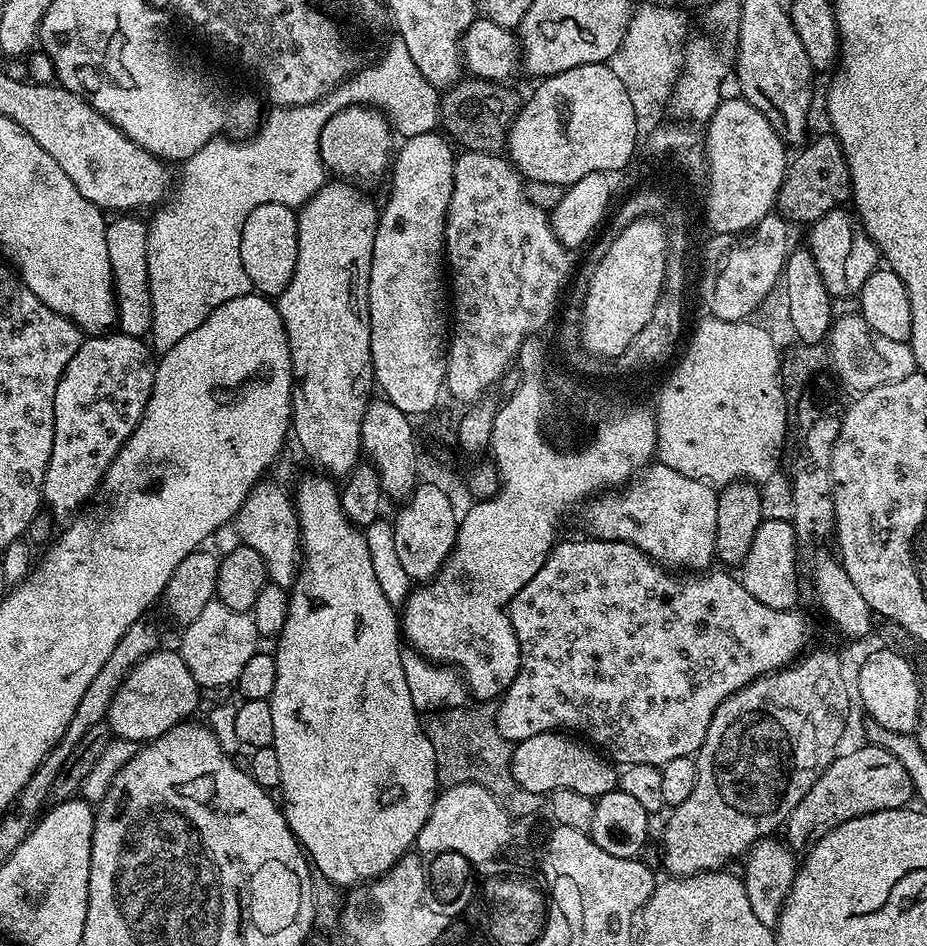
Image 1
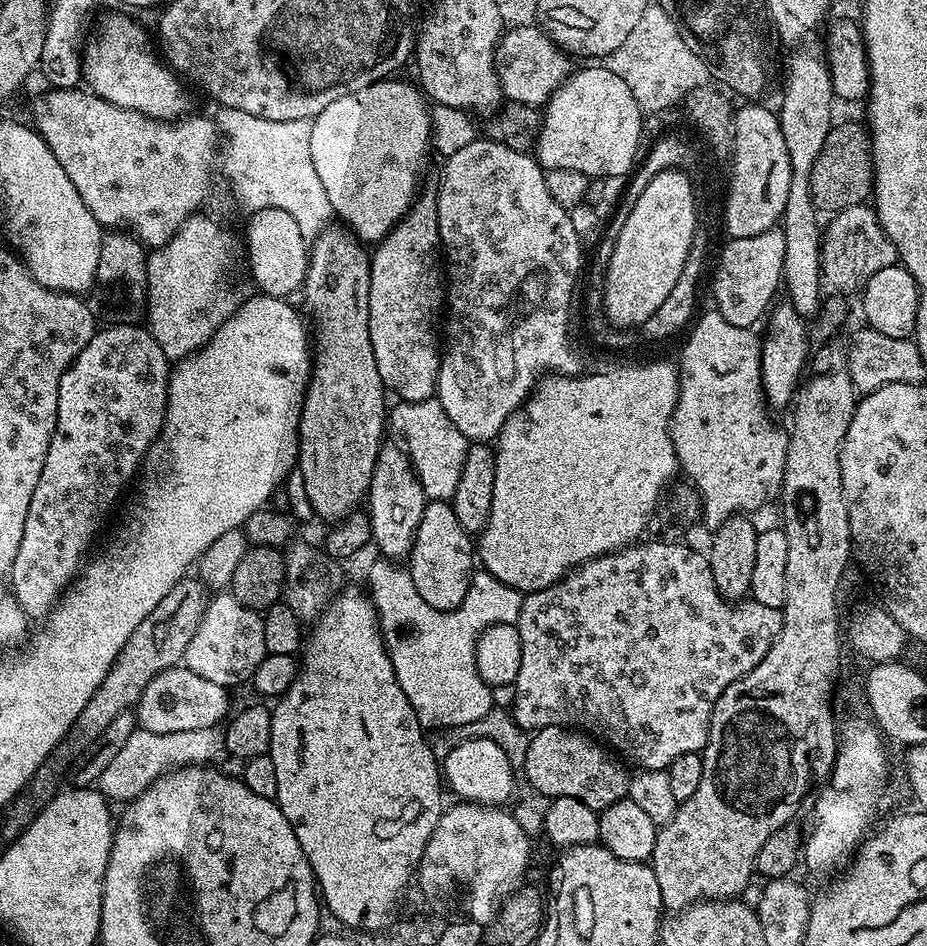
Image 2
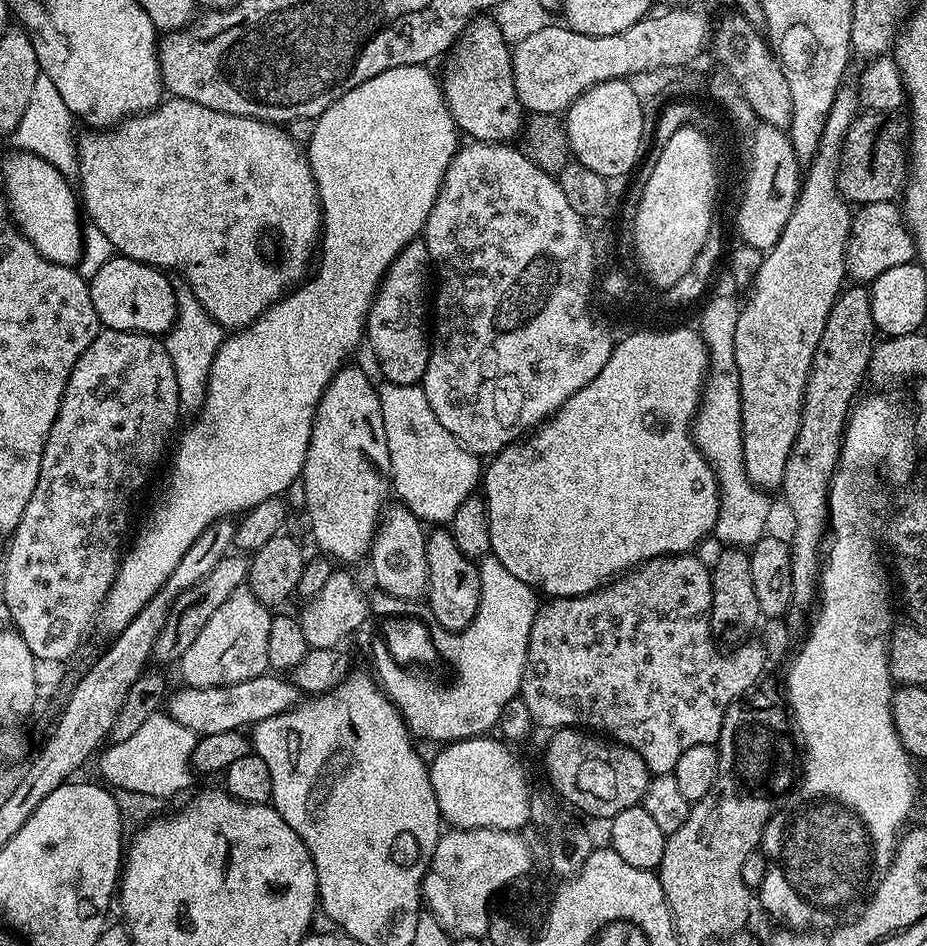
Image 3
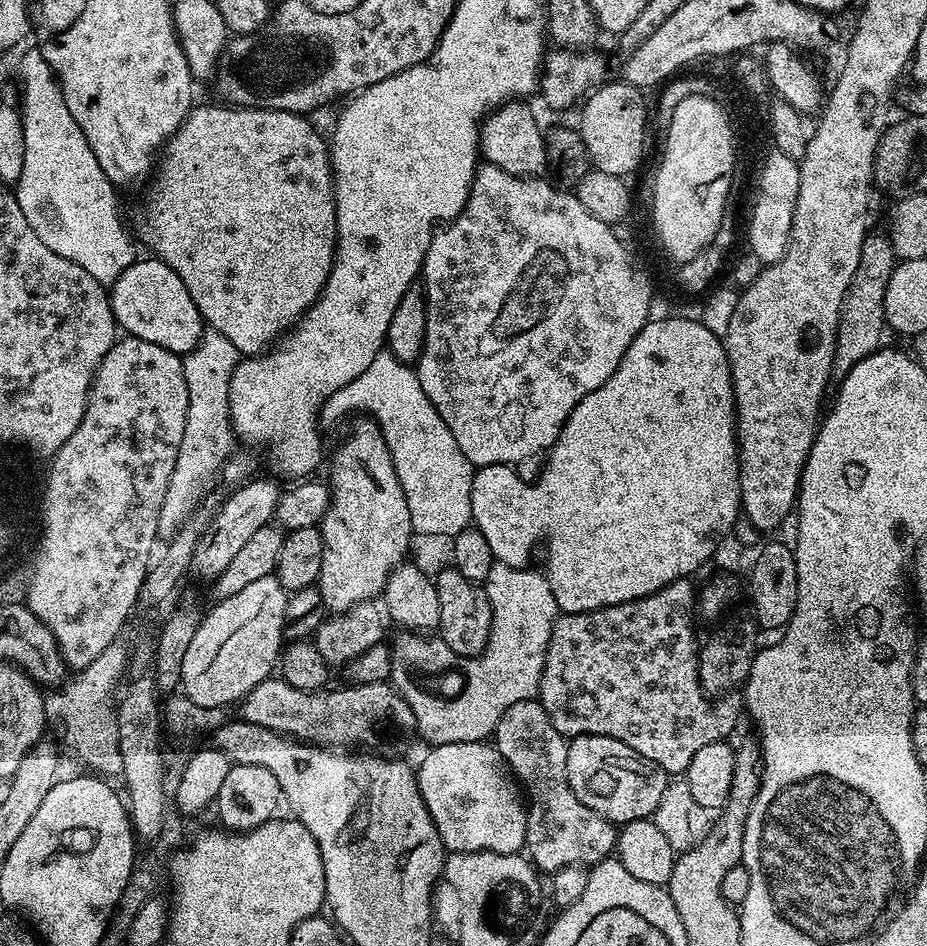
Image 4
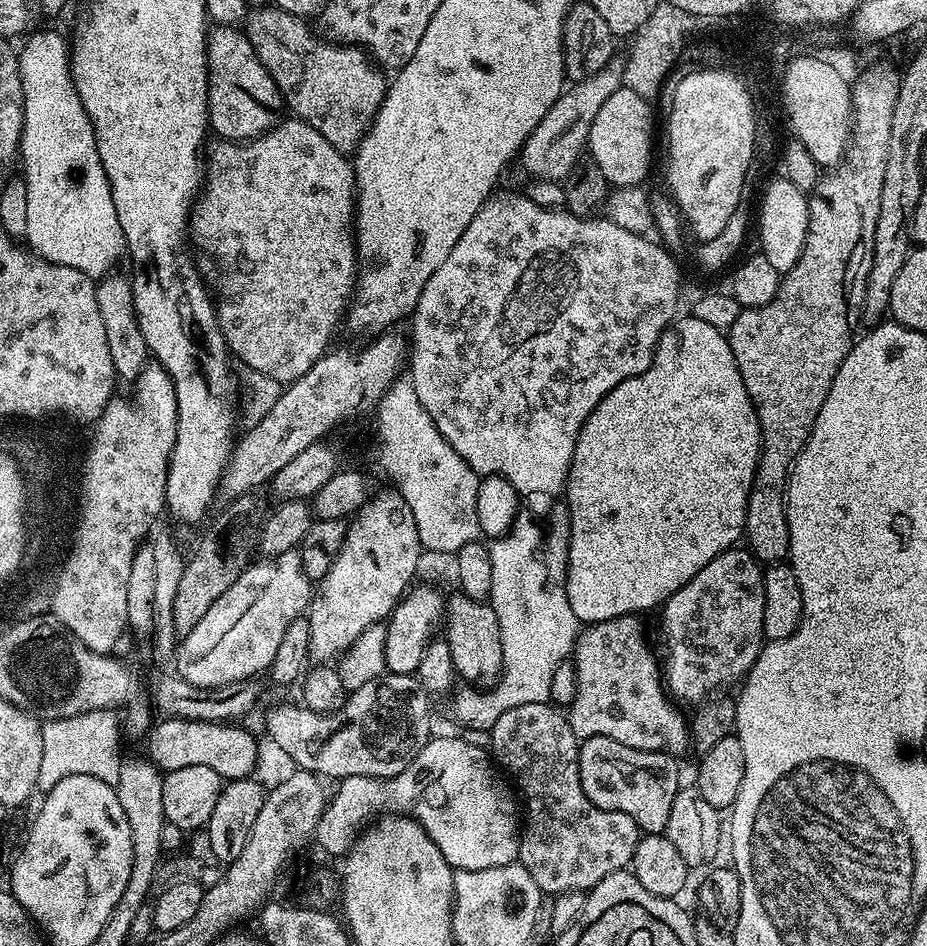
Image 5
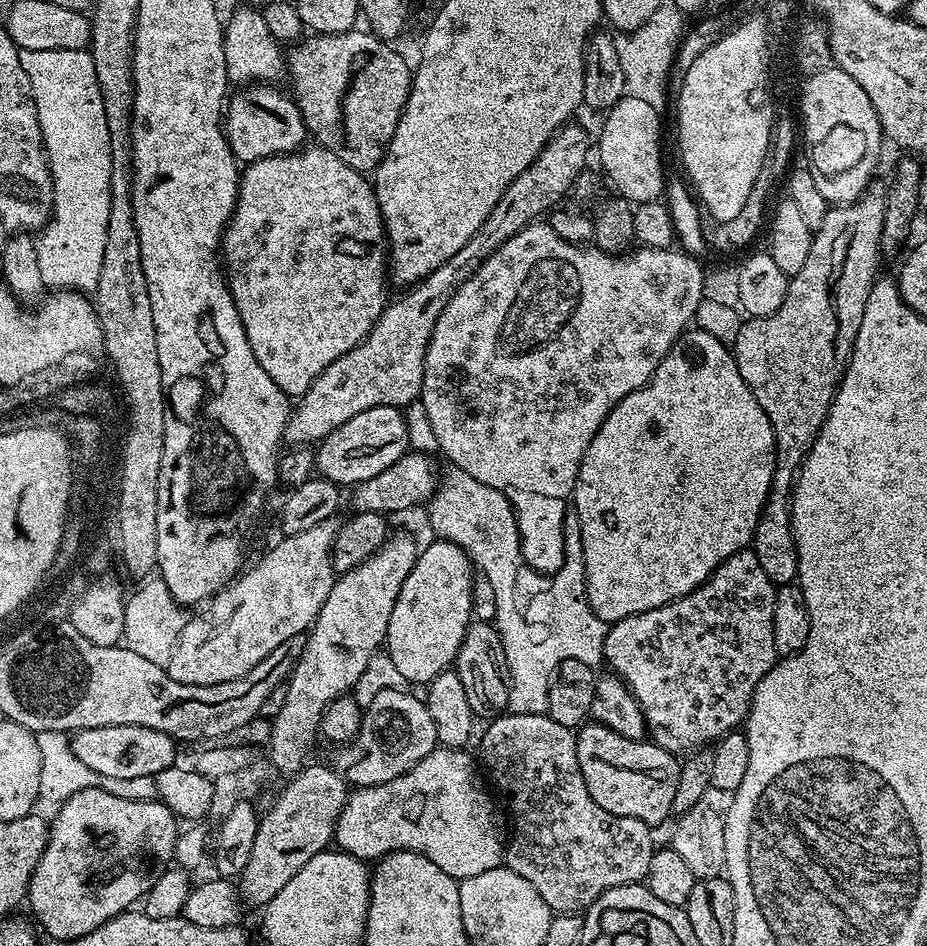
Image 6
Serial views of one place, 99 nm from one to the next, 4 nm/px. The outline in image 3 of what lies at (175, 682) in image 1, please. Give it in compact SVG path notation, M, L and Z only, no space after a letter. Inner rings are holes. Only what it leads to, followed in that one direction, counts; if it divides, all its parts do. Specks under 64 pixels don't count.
M276 674L255 676L252 680L226 684L223 688L180 686L173 696L171 693L167 697L166 711L191 732L209 736L210 734L235 732L243 729L245 727L243 724L254 726L259 720L287 712L294 704L292 692L294 693L293 685Z

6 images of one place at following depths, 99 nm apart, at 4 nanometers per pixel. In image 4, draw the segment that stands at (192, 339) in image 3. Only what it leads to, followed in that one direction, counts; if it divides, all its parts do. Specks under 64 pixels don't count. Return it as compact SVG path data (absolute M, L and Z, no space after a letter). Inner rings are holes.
M205 330L194 350L183 353L186 378L186 430L182 434L182 446L178 446L178 458L174 462L174 474L166 486L166 498L162 498L162 510L158 514L157 537L167 542L178 534L180 527L192 517L193 512L205 503L204 495L218 480L225 460L233 455L234 433L228 417L228 387L242 354L222 334Z

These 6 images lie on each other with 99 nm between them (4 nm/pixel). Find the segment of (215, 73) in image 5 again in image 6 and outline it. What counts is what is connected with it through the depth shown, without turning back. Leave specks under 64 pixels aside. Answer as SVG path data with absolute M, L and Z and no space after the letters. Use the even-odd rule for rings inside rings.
M253 82L236 91L227 101L222 123L224 136L237 161L251 162L271 156L287 156L305 143L304 119L295 99L287 91L279 92L276 86L268 82Z

